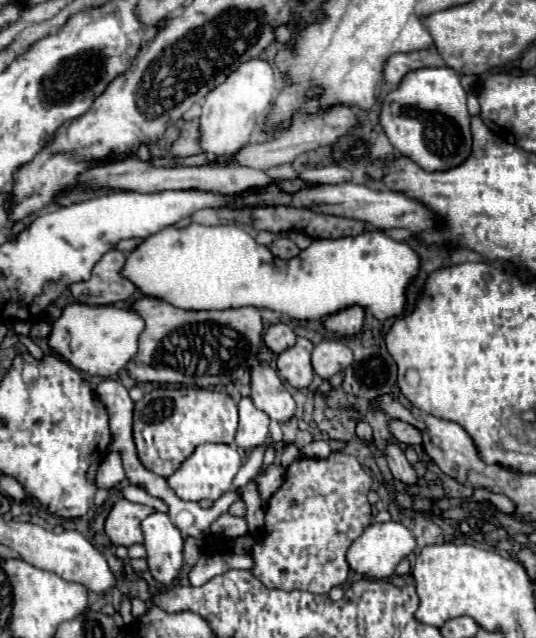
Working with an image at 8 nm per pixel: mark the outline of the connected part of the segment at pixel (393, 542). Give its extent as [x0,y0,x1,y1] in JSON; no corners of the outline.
[348,521,416,579]

